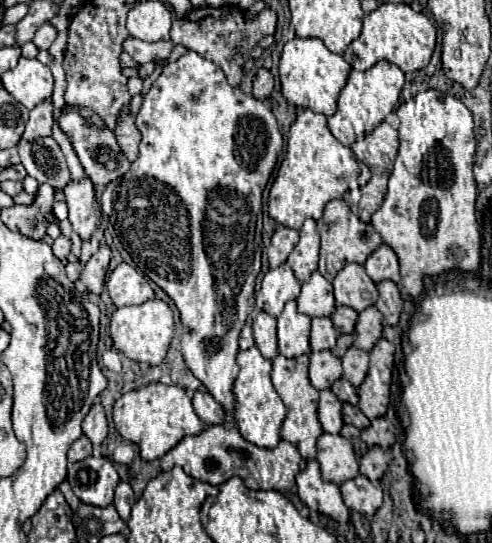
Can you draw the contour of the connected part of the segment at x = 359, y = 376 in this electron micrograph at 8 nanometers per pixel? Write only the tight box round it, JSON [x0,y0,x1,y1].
[341,346,369,388]

